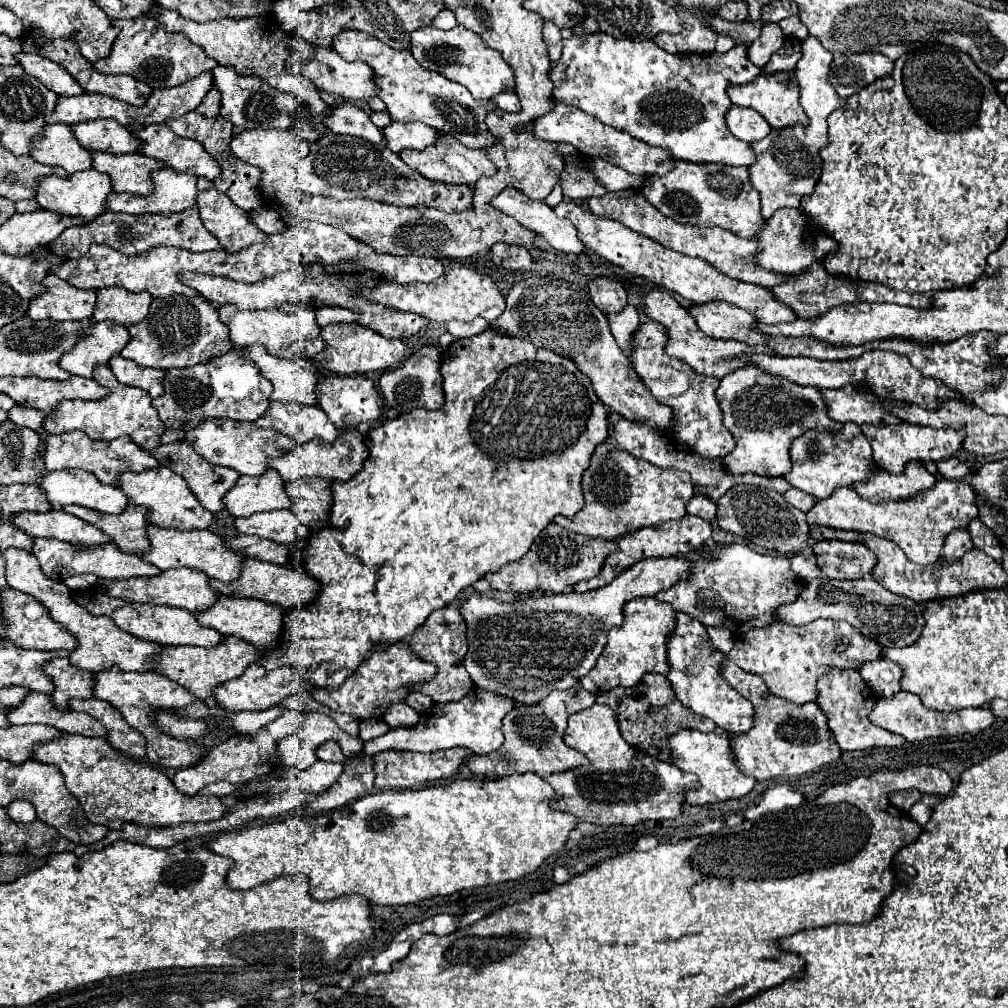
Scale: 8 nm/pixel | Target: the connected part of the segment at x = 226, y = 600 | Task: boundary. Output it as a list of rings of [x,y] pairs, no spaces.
[[[221,596],[215,606],[205,610],[205,614],[195,614],[195,616],[203,626],[215,628],[223,636],[239,636],[259,650],[275,650],[277,644],[281,642],[285,610],[279,604],[269,604],[269,602],[261,602],[261,600]]]

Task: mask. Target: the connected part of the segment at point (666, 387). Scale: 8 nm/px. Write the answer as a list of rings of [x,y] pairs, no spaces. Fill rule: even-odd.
[[[645,322],[637,330],[637,342],[633,342],[633,358],[631,364],[649,388],[649,392],[657,398],[657,402],[667,404],[675,410],[677,416],[677,428],[675,434],[669,436],[669,440],[683,450],[693,450],[695,454],[703,458],[723,458],[727,456],[735,440],[729,434],[729,430],[723,426],[723,414],[715,398],[715,390],[719,386],[719,380],[713,376],[697,374],[689,364],[671,358],[665,354],[665,344],[669,340],[667,328],[659,322]]]

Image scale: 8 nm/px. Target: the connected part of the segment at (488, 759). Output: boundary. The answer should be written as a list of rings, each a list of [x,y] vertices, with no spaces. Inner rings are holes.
[[[581,684],[569,688],[569,690],[555,690],[547,698],[543,698],[543,704],[519,704],[503,718],[503,736],[505,742],[499,750],[489,752],[485,756],[473,756],[465,766],[469,766],[469,772],[477,776],[491,776],[491,778],[507,778],[511,774],[553,774],[553,772],[565,772],[573,770],[577,766],[587,766],[589,760],[579,752],[569,748],[563,742],[563,734],[567,728],[567,718],[583,708],[593,706],[597,700],[595,694],[587,692]]]

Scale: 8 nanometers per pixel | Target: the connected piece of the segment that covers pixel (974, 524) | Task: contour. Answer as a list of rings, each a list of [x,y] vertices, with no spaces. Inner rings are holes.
[[[979,518],[971,520],[967,524],[967,532],[971,534],[971,540],[973,540],[973,546],[975,548],[981,548],[987,556],[993,556],[995,562],[1003,562],[1003,556],[1001,556],[1001,544],[997,542],[993,530],[989,526],[985,526]]]

